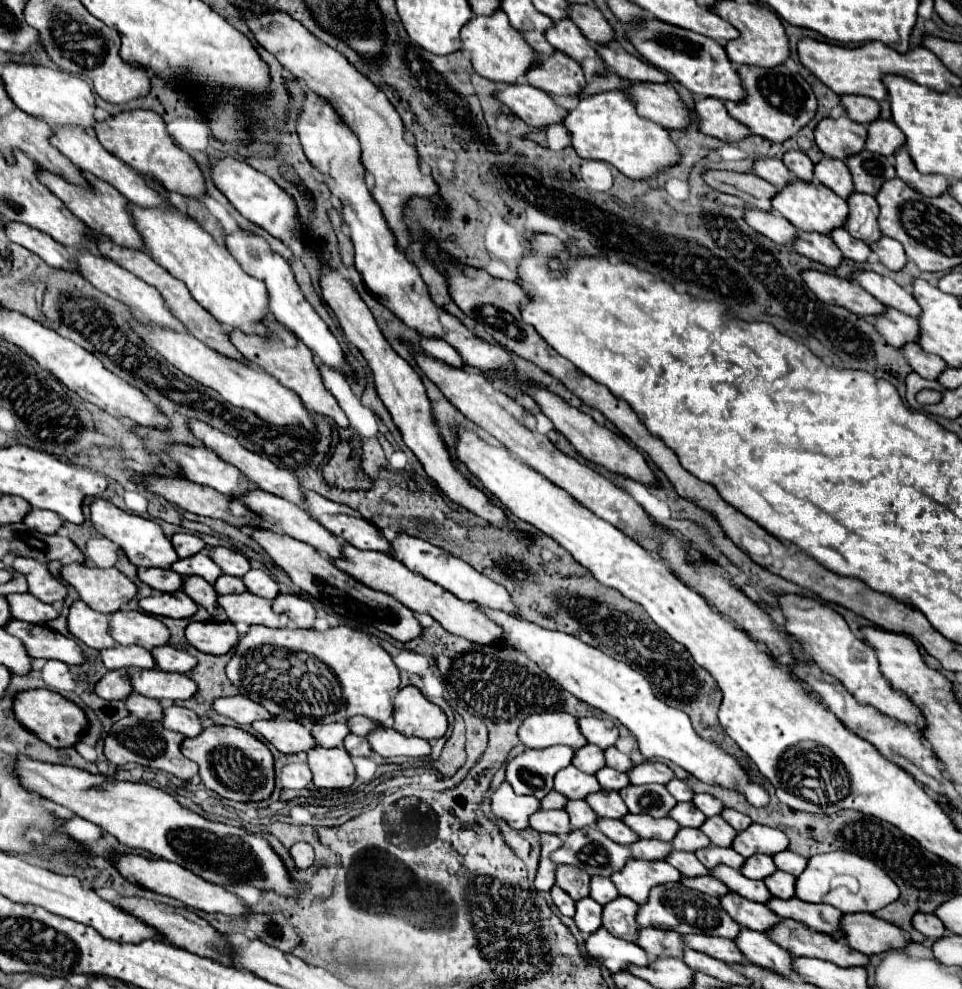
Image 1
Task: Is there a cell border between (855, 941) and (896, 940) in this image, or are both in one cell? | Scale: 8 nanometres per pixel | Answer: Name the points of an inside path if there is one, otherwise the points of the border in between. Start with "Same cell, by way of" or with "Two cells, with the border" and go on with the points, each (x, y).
Same cell, by way of (873, 933)

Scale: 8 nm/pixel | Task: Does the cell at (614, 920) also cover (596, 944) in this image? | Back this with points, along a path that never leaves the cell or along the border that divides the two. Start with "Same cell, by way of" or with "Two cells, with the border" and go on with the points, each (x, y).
Two cells, with the border (603, 928), (607, 929), (607, 931), (609, 931), (611, 935), (619, 937), (619, 939), (624, 939), (629, 943), (637, 944)

